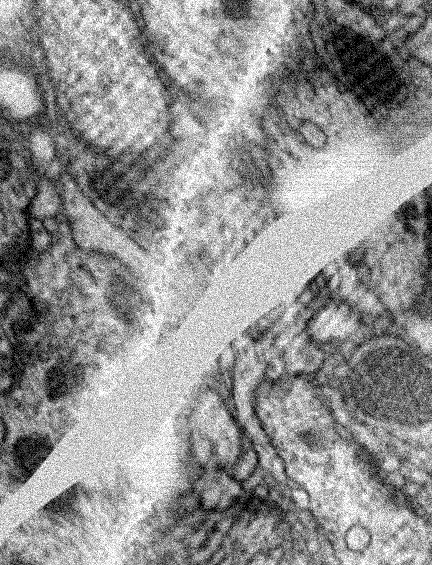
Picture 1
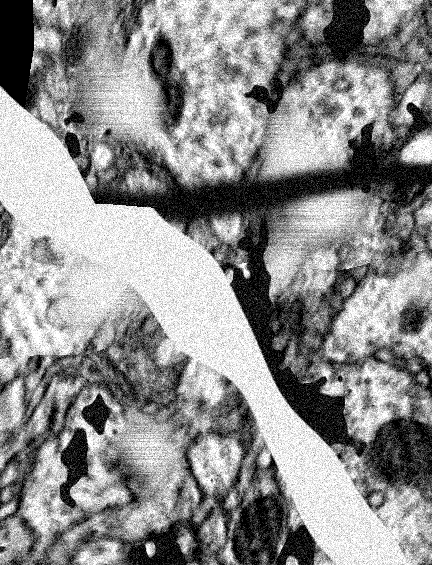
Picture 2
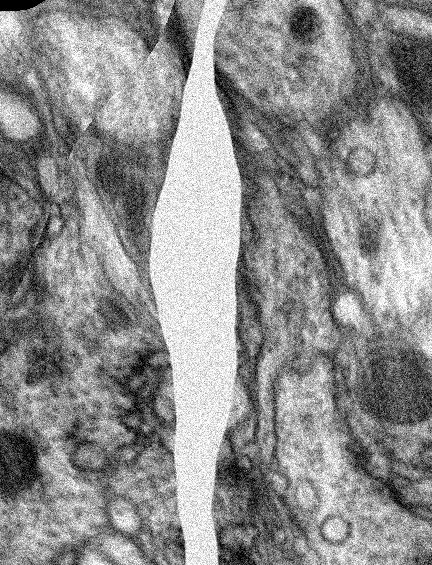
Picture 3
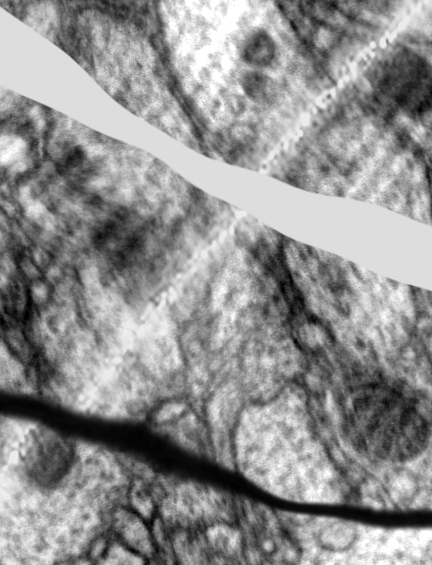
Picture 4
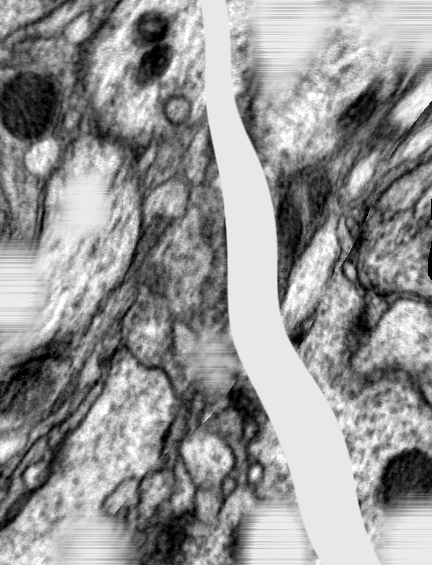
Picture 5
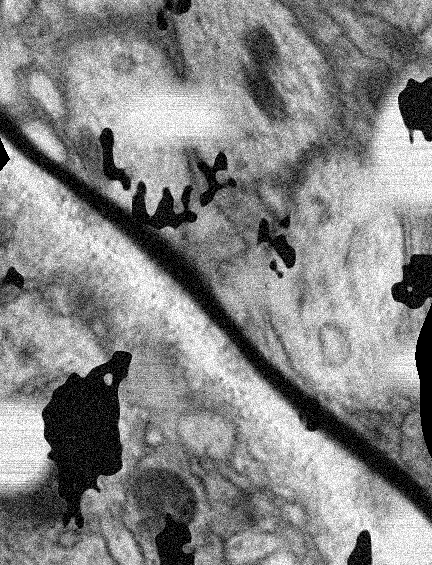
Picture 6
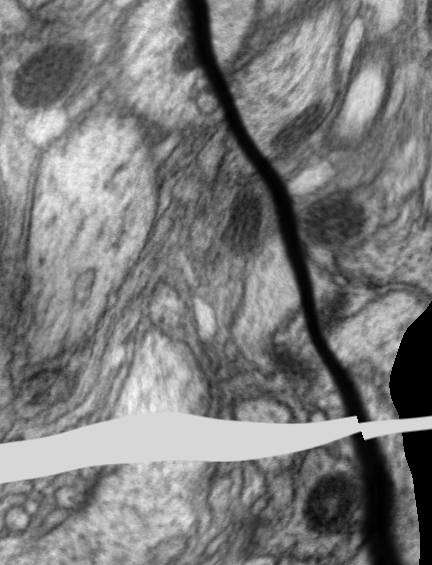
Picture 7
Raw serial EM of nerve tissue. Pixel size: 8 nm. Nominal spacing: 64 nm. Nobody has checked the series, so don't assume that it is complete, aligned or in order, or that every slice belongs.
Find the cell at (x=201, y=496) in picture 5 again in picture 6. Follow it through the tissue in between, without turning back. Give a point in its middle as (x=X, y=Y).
(x=219, y=488)

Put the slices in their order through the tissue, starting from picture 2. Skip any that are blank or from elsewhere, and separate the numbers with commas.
2, 6, 7, 5, 4, 3, 1

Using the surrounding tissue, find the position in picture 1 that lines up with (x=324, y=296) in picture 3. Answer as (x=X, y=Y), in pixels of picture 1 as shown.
(x=299, y=320)

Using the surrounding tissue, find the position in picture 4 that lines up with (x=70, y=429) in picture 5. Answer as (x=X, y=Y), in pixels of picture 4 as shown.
(x=343, y=468)

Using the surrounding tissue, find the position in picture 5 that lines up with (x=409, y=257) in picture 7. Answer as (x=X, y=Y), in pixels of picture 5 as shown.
(x=402, y=265)

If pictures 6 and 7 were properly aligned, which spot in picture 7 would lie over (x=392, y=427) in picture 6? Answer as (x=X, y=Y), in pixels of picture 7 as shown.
(x=21, y=392)

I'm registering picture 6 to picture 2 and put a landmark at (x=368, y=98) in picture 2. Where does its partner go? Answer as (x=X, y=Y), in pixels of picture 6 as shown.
(x=94, y=84)

